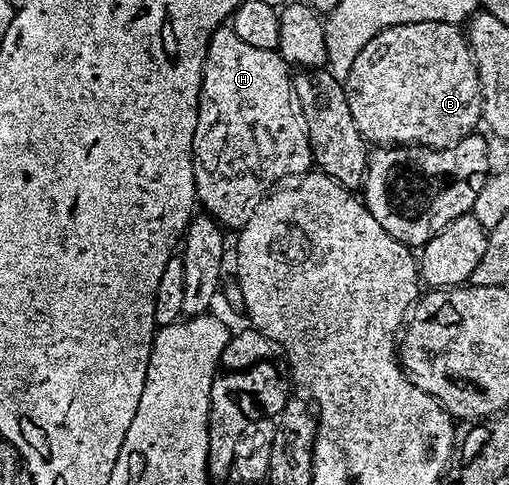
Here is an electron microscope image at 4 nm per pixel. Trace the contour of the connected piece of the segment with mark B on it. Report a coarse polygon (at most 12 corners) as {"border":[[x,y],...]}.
{"border":[[377,32],[342,81],[374,146],[449,148],[482,120],[467,33]]}

